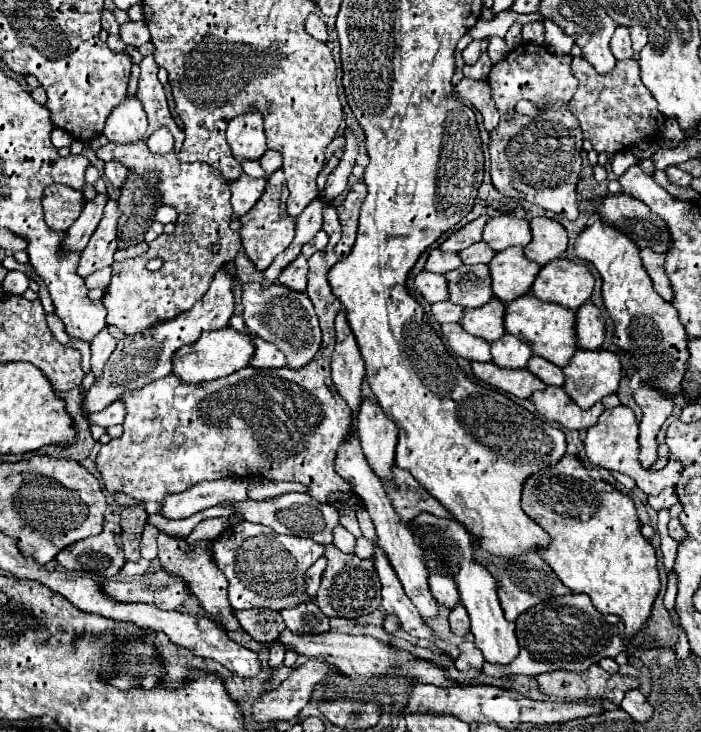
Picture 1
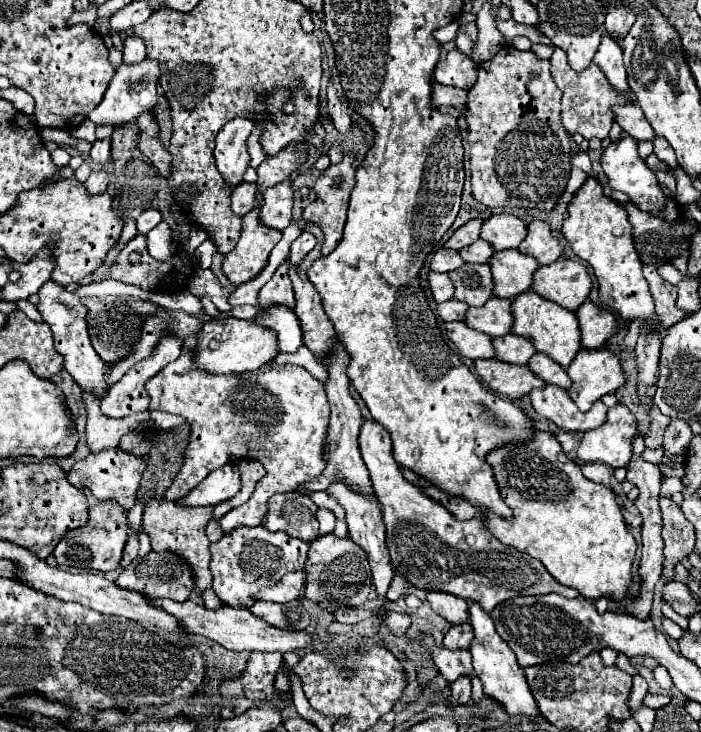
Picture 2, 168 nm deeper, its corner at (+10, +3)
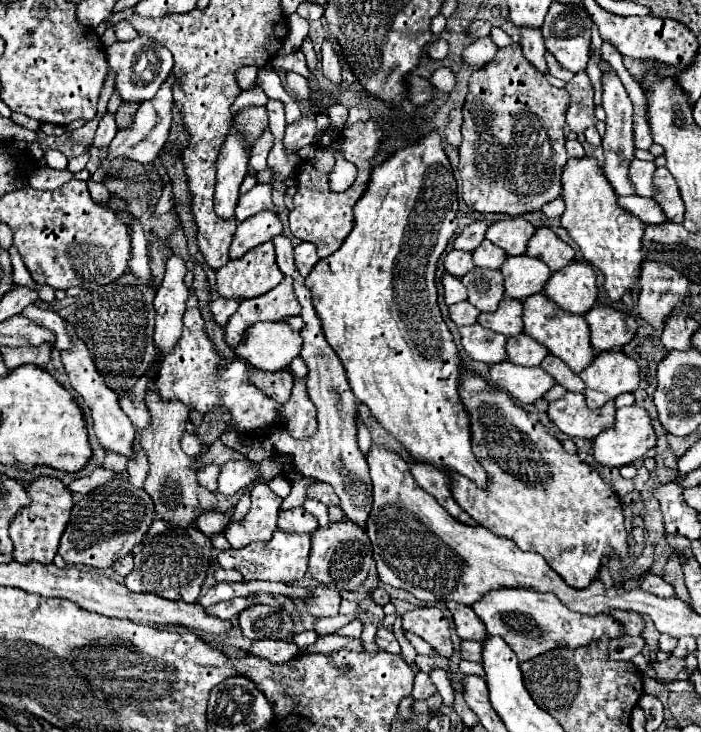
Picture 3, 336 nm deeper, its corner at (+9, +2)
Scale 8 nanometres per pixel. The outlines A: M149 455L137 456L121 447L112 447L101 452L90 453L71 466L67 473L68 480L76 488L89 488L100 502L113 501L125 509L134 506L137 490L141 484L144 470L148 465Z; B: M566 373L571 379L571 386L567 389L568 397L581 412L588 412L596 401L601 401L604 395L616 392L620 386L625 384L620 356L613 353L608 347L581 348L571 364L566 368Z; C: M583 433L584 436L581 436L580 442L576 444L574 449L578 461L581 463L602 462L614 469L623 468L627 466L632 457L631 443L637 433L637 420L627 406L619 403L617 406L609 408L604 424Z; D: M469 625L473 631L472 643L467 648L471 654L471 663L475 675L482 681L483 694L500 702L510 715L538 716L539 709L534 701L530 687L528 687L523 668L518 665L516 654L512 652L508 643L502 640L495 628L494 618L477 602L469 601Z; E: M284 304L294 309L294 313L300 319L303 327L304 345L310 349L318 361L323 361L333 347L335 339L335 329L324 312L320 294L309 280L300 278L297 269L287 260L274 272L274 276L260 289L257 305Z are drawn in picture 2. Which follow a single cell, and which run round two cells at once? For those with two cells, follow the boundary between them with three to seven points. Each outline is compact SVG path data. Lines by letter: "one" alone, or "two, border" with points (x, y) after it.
A: one
B: one
C: one
D: one
E: two, border (290, 264), (288, 274), (294, 294), (293, 307)

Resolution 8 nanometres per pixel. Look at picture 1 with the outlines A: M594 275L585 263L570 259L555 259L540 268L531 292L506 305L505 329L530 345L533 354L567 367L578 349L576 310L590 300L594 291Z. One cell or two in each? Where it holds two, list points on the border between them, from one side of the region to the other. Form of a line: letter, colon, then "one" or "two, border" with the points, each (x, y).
A: two, border (530, 294), (537, 296), (541, 300), (562, 304), (575, 310)

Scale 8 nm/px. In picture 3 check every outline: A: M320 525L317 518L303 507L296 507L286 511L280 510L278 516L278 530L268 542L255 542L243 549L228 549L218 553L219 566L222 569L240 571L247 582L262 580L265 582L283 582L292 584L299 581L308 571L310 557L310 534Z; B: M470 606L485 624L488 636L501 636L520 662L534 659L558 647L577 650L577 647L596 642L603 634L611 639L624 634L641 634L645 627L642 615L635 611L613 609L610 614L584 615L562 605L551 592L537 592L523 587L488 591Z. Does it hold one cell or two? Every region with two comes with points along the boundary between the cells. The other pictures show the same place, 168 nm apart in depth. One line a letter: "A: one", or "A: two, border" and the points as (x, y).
A: two, border (278, 530), (307, 532), (309, 534)
B: two, border (610, 614), (621, 624), (624, 633)

